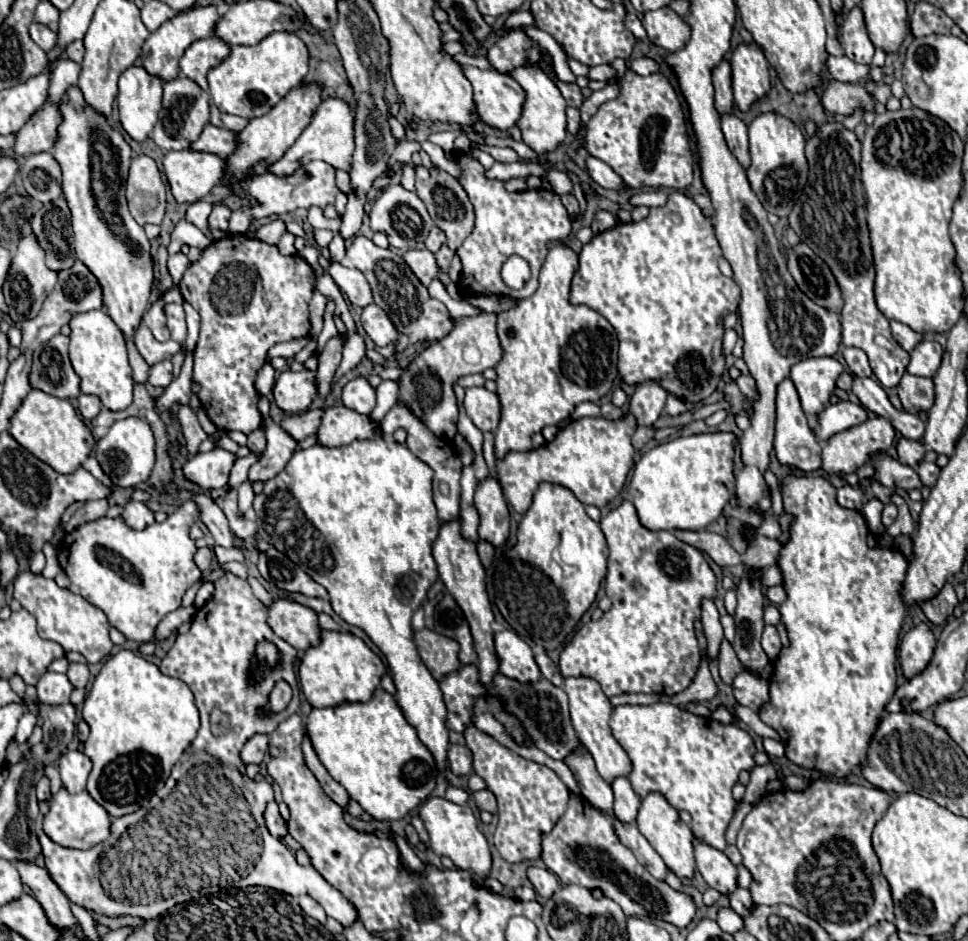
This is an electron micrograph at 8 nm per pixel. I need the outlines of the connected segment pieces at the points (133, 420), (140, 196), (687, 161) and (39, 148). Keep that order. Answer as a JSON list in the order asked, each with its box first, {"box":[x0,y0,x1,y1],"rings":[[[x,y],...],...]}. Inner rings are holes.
[{"box":[94,417,156,487],"rings":[[[128,417],[122,421],[116,421],[108,433],[96,443],[94,457],[102,465],[104,473],[112,479],[114,485],[118,487],[136,487],[144,483],[150,477],[150,471],[154,467],[156,459],[156,441],[152,435],[150,425],[138,417]]]},{"box":[126,155,166,223],"rings":[[[138,155],[132,159],[126,181],[126,199],[132,217],[140,223],[162,223],[166,209],[166,185],[152,157]]]},{"box":[586,71,694,189],"rings":[[[626,71],[622,81],[620,97],[600,105],[598,113],[586,125],[586,149],[592,157],[608,163],[630,189],[652,189],[652,187],[670,187],[684,189],[692,183],[694,159],[690,151],[690,135],[686,127],[686,117],[682,103],[670,79],[662,73],[652,73],[642,77],[634,71]]]},{"box":[14,101,62,157],"rings":[[[46,101],[34,117],[16,133],[14,141],[14,153],[20,157],[50,151],[54,147],[54,141],[58,139],[58,121],[62,121],[62,113],[58,113],[60,103]]]}]

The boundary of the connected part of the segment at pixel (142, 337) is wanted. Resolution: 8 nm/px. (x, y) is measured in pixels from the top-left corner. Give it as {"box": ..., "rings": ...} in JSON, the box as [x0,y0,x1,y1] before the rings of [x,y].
{"box":[134,325,180,365],"rings":[[[146,325],[138,327],[134,341],[136,341],[136,347],[138,347],[140,355],[144,357],[144,361],[148,365],[156,365],[156,363],[160,363],[164,359],[170,359],[176,351],[180,351],[180,343],[176,343],[172,339],[164,341],[164,343],[156,341]]]}

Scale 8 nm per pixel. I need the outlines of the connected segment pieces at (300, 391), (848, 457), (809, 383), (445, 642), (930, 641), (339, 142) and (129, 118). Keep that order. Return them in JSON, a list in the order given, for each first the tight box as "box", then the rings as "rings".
[{"box":[272,371,316,413],"rings":[[[284,371],[276,377],[272,401],[286,413],[304,413],[316,399],[314,371]]]},{"box":[822,417,894,477],"rings":[[[884,417],[868,419],[862,425],[856,425],[856,427],[850,427],[846,431],[840,431],[840,433],[832,435],[826,441],[826,445],[822,449],[822,469],[828,475],[838,475],[838,477],[856,473],[858,467],[870,463],[870,457],[876,457],[878,453],[884,453],[890,447],[892,441],[894,441],[894,427],[890,425],[888,419],[884,419]]]},{"box":[790,357,844,417],"rings":[[[810,357],[792,367],[790,379],[796,385],[802,409],[808,417],[830,405],[830,395],[842,371],[844,365],[834,357]]]},{"box":[414,629,460,681],"rings":[[[422,629],[414,633],[414,641],[418,647],[420,659],[430,669],[436,681],[446,677],[446,673],[460,669],[460,661],[458,661],[460,645],[454,639],[448,639],[430,629]]]},{"box":[900,623,936,679],"rings":[[[918,623],[904,635],[900,643],[900,665],[908,679],[926,669],[926,665],[932,659],[934,647],[936,639],[928,623]]]},{"box":[268,97,354,175],"rings":[[[328,97],[318,105],[310,125],[302,131],[302,135],[296,139],[296,143],[268,171],[276,173],[276,175],[292,175],[300,165],[314,161],[314,159],[322,159],[336,169],[350,171],[352,153],[354,153],[354,111],[344,99]]]},{"box":[118,67,162,143],"rings":[[[130,67],[118,81],[118,115],[122,129],[138,143],[148,139],[158,111],[162,109],[162,81],[144,71]]]}]

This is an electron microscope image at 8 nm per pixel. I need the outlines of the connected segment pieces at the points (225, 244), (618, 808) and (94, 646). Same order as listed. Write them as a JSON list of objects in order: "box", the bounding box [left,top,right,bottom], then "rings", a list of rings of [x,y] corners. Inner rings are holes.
[{"box":[178,233,316,435],"rings":[[[228,233],[202,251],[200,261],[186,269],[178,287],[184,301],[188,301],[202,317],[200,339],[194,351],[194,381],[200,383],[198,399],[216,427],[250,435],[262,423],[262,415],[256,407],[258,393],[254,381],[258,369],[266,363],[268,349],[274,343],[302,339],[310,333],[308,303],[316,289],[314,269],[300,255],[282,255],[276,245],[256,237]]]},{"box":[612,777,640,823],"rings":[[[618,777],[612,783],[614,791],[614,815],[622,823],[634,823],[634,817],[638,815],[640,797],[634,793],[630,781],[626,777]]]},{"box":[14,571,114,663],"rings":[[[30,571],[20,573],[14,579],[14,599],[20,601],[20,605],[32,613],[38,621],[38,635],[50,641],[56,641],[62,645],[62,649],[76,651],[86,657],[88,663],[98,663],[104,657],[110,655],[114,643],[110,641],[110,625],[106,615],[96,607],[90,605],[86,599],[74,595],[68,589],[60,589],[56,581],[46,579],[42,575],[32,575]]]}]

